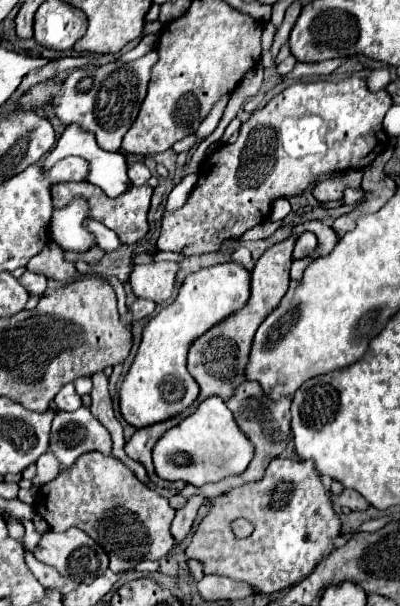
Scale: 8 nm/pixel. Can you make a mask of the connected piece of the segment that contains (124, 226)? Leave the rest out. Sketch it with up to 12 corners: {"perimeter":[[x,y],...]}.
{"perimeter":[[65,182],[52,187],[55,209],[74,197],[88,201],[90,219],[120,243],[148,233],[152,189],[130,187],[116,199],[98,187]]}

